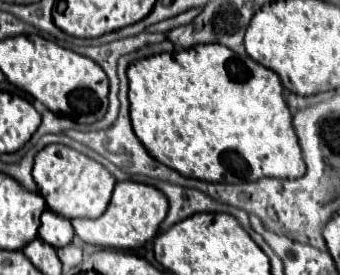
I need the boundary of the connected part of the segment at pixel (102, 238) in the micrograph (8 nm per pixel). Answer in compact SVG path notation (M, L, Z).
M118 182L110 206L100 218L96 220L76 218L72 220L72 226L76 230L76 236L80 236L88 244L96 244L122 254L135 254L132 249L144 246L156 234L160 222L166 218L166 212L168 212L168 200L154 186L138 182Z

